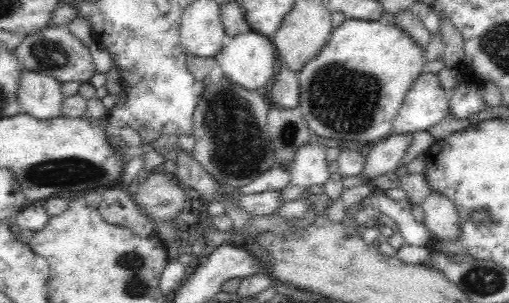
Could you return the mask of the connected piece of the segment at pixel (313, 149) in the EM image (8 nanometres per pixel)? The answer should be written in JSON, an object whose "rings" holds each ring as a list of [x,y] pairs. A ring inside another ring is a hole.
{"rings":[[[307,141],[299,147],[288,166],[291,186],[301,186],[307,191],[312,185],[323,186],[330,178],[326,150],[318,141]]]}

